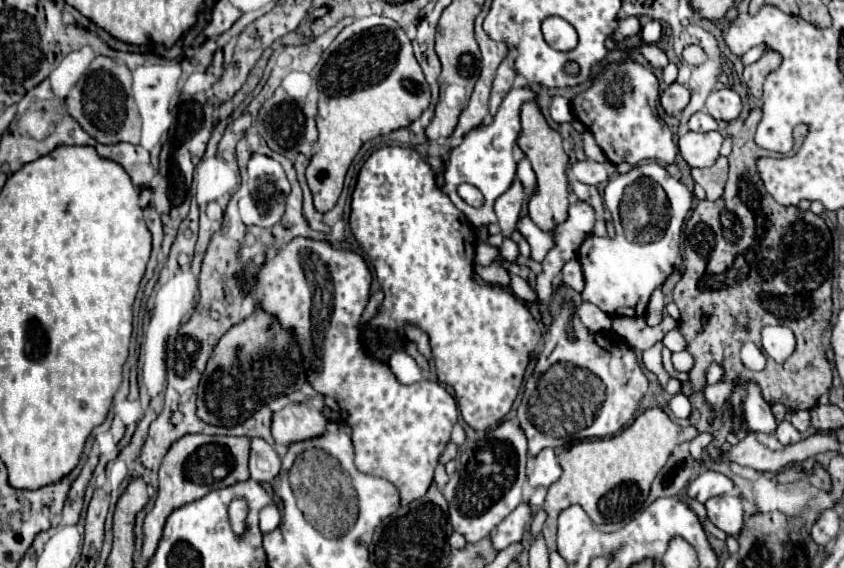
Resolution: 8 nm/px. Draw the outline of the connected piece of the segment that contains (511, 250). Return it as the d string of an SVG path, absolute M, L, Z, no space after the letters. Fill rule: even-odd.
M504 239L504 243L500 245L500 253L504 255L506 261L516 261L516 257L520 255L518 245L516 245L512 239ZM502 249L504 249L504 253L502 253Z

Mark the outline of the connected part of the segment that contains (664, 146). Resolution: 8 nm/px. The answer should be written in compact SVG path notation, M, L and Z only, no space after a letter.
M638 71L636 77L632 75L632 91L622 95L622 105L612 107L606 103L604 87L606 81L602 73L592 81L588 89L578 93L570 103L572 103L572 113L574 119L578 119L588 131L592 131L598 147L604 151L608 161L614 165L620 165L622 161L630 165L638 165L640 161L658 161L658 163L674 163L674 157L678 153L676 143L672 141L672 133L668 125L660 123L654 115L654 103L658 99L658 79L652 71Z

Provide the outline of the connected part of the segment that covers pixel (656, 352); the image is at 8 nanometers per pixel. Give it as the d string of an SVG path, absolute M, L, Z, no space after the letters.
M656 343L656 345L650 347L648 351L644 351L644 353L642 353L642 361L644 361L646 369L652 371L652 373L658 377L660 385L666 387L670 375L666 373L666 369L664 369L664 365L662 365L662 347L664 347L662 343Z

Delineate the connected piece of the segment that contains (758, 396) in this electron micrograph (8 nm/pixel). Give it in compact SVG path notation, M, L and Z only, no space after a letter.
M748 383L746 399L742 403L742 415L750 431L758 433L774 433L776 419L770 411L770 405L762 399L762 391L758 383Z

